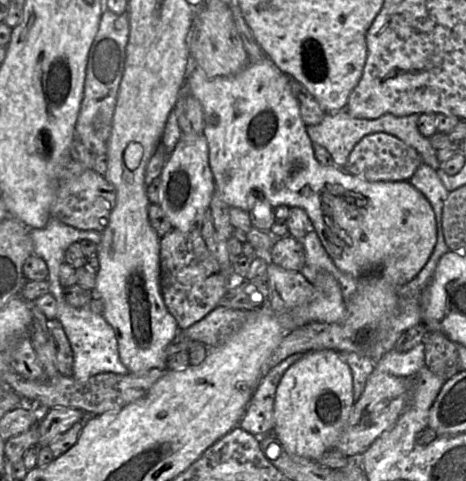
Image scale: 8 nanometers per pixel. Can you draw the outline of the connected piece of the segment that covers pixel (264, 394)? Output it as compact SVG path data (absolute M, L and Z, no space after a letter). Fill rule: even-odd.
M305 353L288 356L265 374L241 419L239 426L256 437L268 434L274 427L274 400L277 387L286 370Z

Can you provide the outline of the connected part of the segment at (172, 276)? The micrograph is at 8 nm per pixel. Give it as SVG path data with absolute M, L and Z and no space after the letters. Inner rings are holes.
M172 229L160 238L160 285L166 308L175 318L178 327L186 329L214 310L227 292L228 279L217 260L211 255L198 229L183 232Z

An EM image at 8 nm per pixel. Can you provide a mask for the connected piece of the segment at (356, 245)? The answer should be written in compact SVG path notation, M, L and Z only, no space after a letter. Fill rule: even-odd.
M265 59L260 62L250 62L249 65L239 73L224 77L208 77L202 69L195 68L187 75L186 83L189 85L193 95L197 98L203 108L204 136L208 145L210 169L213 174L215 187L220 193L221 199L229 207L240 208L249 212L250 207L247 200L248 197L253 195L257 199L262 198L264 201L267 201L272 208L280 205L302 208L307 213L315 232L334 264L343 273L356 279L367 274L377 274L392 285L402 286L416 277L423 269L431 256L436 243L436 221L433 209L428 200L409 182L369 182L359 179L347 172L341 172L334 167L321 165L314 157L313 143L307 135L306 125L301 119L299 106L292 94L289 79L270 59Z

